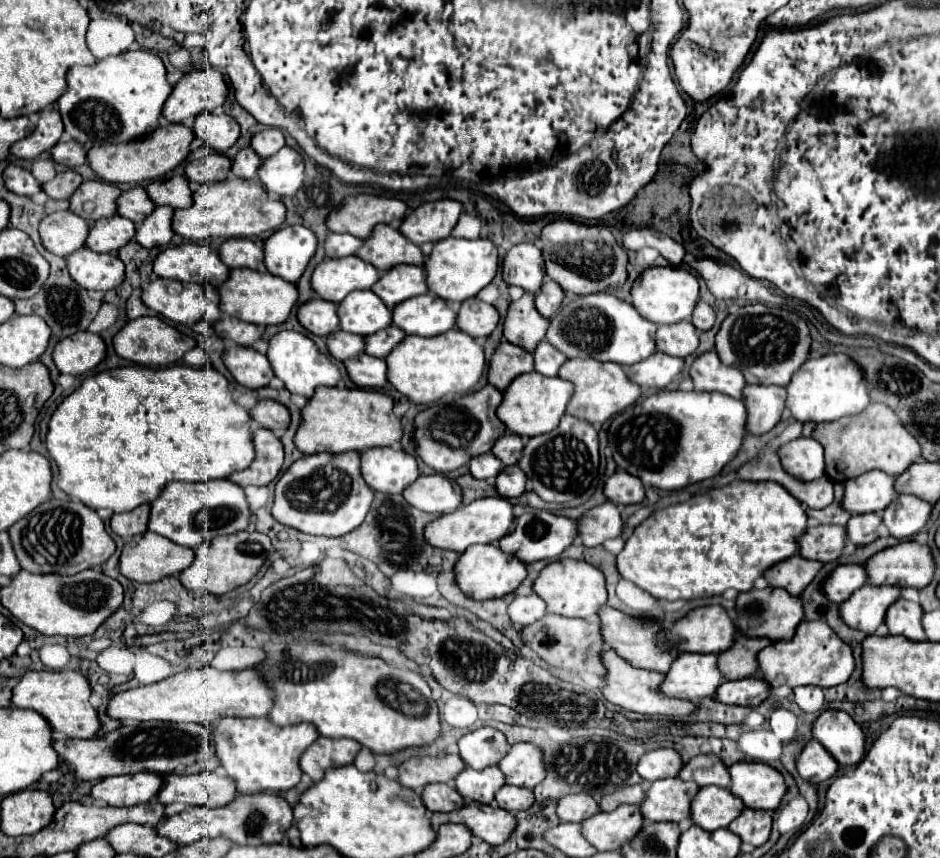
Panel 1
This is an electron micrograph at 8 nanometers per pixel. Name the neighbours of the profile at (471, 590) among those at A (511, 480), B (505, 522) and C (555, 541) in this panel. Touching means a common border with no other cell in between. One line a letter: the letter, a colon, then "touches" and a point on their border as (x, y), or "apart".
A: apart
B: touches (479, 543)
C: touches (511, 554)

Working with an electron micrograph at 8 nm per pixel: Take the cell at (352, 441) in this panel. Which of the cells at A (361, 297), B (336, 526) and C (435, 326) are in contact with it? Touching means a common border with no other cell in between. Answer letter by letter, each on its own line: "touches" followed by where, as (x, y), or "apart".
A: apart
B: touches (332, 452)
C: apart

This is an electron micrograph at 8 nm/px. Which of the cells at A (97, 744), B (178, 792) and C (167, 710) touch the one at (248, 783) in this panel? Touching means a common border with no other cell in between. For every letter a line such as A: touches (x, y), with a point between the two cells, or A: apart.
A: touches (214, 748)
B: touches (229, 778)
C: touches (238, 717)

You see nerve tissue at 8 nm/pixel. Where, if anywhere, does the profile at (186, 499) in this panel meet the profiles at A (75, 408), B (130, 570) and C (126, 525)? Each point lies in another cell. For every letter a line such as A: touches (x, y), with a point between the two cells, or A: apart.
A: touches (186, 481)
B: touches (171, 539)
C: touches (149, 517)

